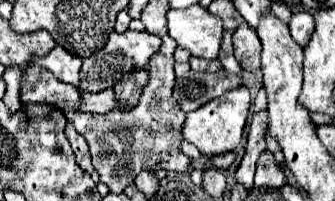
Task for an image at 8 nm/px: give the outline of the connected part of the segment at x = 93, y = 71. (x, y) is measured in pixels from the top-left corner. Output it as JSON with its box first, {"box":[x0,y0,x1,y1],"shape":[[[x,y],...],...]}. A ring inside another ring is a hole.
{"box":[80,31,162,93],"shape":[[[126,31],[126,33],[112,33],[108,45],[104,47],[104,51],[98,51],[96,55],[84,59],[82,65],[82,81],[80,81],[80,91],[88,91],[88,93],[96,93],[102,89],[110,89],[112,83],[116,83],[116,79],[120,79],[120,75],[126,75],[128,71],[132,71],[132,67],[142,67],[150,61],[150,57],[160,49],[162,39],[158,35],[150,35],[148,31]]]}

